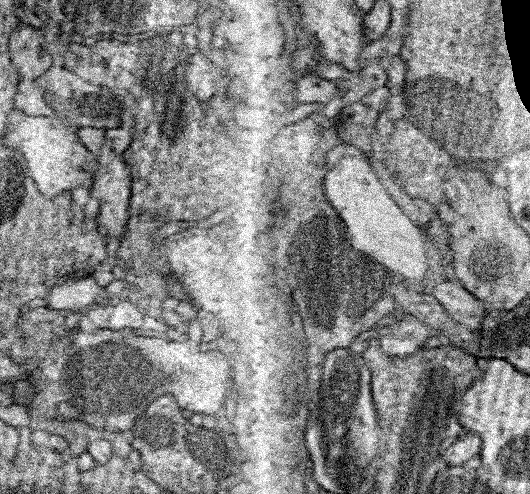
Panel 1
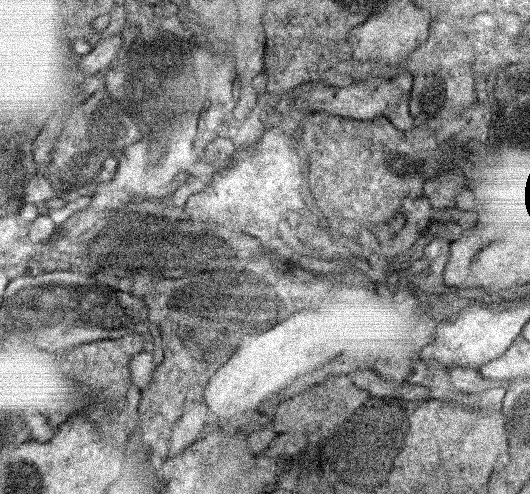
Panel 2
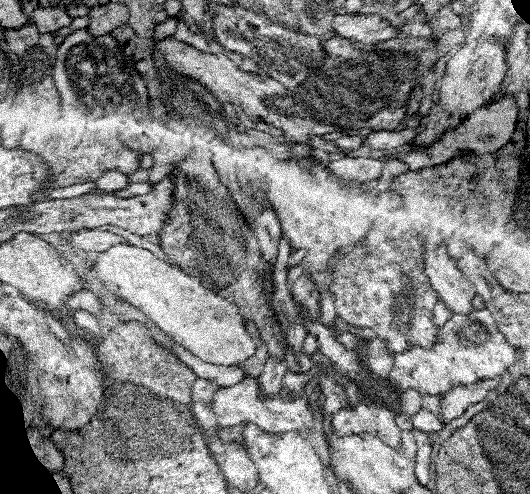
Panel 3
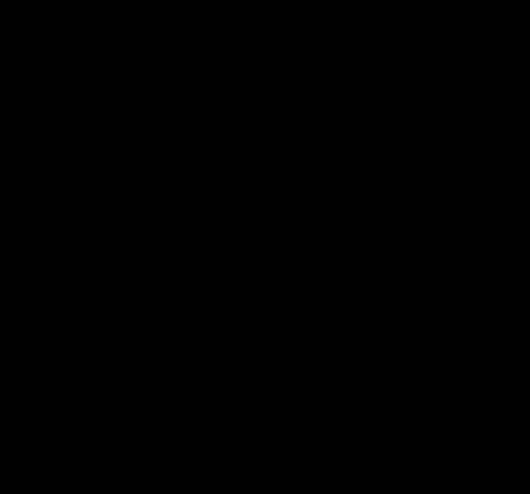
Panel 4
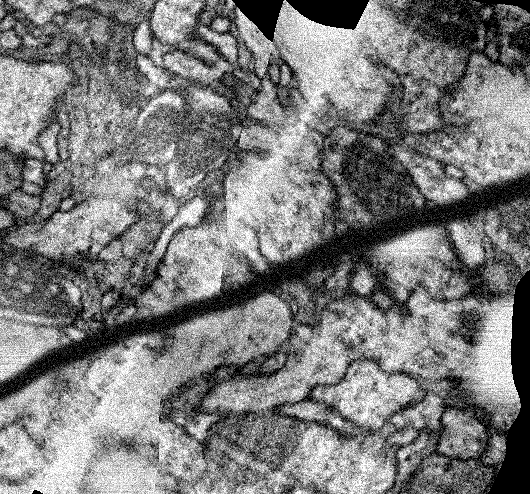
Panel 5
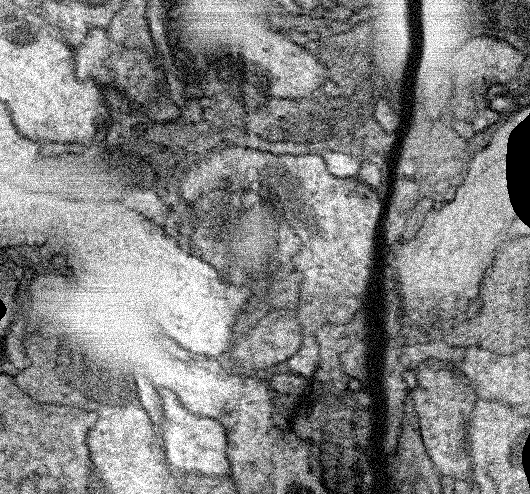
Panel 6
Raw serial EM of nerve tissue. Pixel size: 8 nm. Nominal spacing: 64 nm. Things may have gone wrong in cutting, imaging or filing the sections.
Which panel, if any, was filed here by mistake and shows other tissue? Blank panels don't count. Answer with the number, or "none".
none

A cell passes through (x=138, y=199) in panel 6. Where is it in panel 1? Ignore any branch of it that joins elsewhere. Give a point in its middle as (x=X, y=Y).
(x=466, y=309)

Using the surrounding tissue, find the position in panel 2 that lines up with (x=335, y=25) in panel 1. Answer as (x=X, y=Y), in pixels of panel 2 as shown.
(x=469, y=338)

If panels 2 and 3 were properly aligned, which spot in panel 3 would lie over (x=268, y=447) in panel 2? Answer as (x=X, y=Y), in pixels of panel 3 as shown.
(x=97, y=320)

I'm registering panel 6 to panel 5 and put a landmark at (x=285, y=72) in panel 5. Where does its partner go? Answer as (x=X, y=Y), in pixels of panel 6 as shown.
(x=447, y=194)

